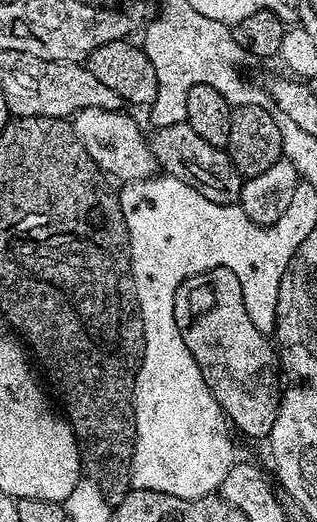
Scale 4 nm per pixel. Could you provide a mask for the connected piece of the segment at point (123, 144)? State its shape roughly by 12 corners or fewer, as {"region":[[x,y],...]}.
{"region":[[118,110],[73,118],[79,143],[123,184],[160,173],[145,134]]}

